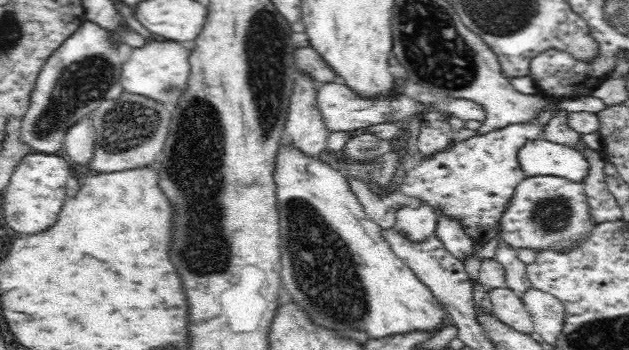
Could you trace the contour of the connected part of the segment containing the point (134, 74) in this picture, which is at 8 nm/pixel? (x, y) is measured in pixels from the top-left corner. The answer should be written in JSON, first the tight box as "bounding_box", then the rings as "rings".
{"bounding_box":[121,37,189,102],"rings":[[[154,37],[142,47],[134,48],[129,59],[121,65],[121,85],[125,92],[144,95],[153,101],[177,102],[186,90],[189,77],[188,45]]]}

